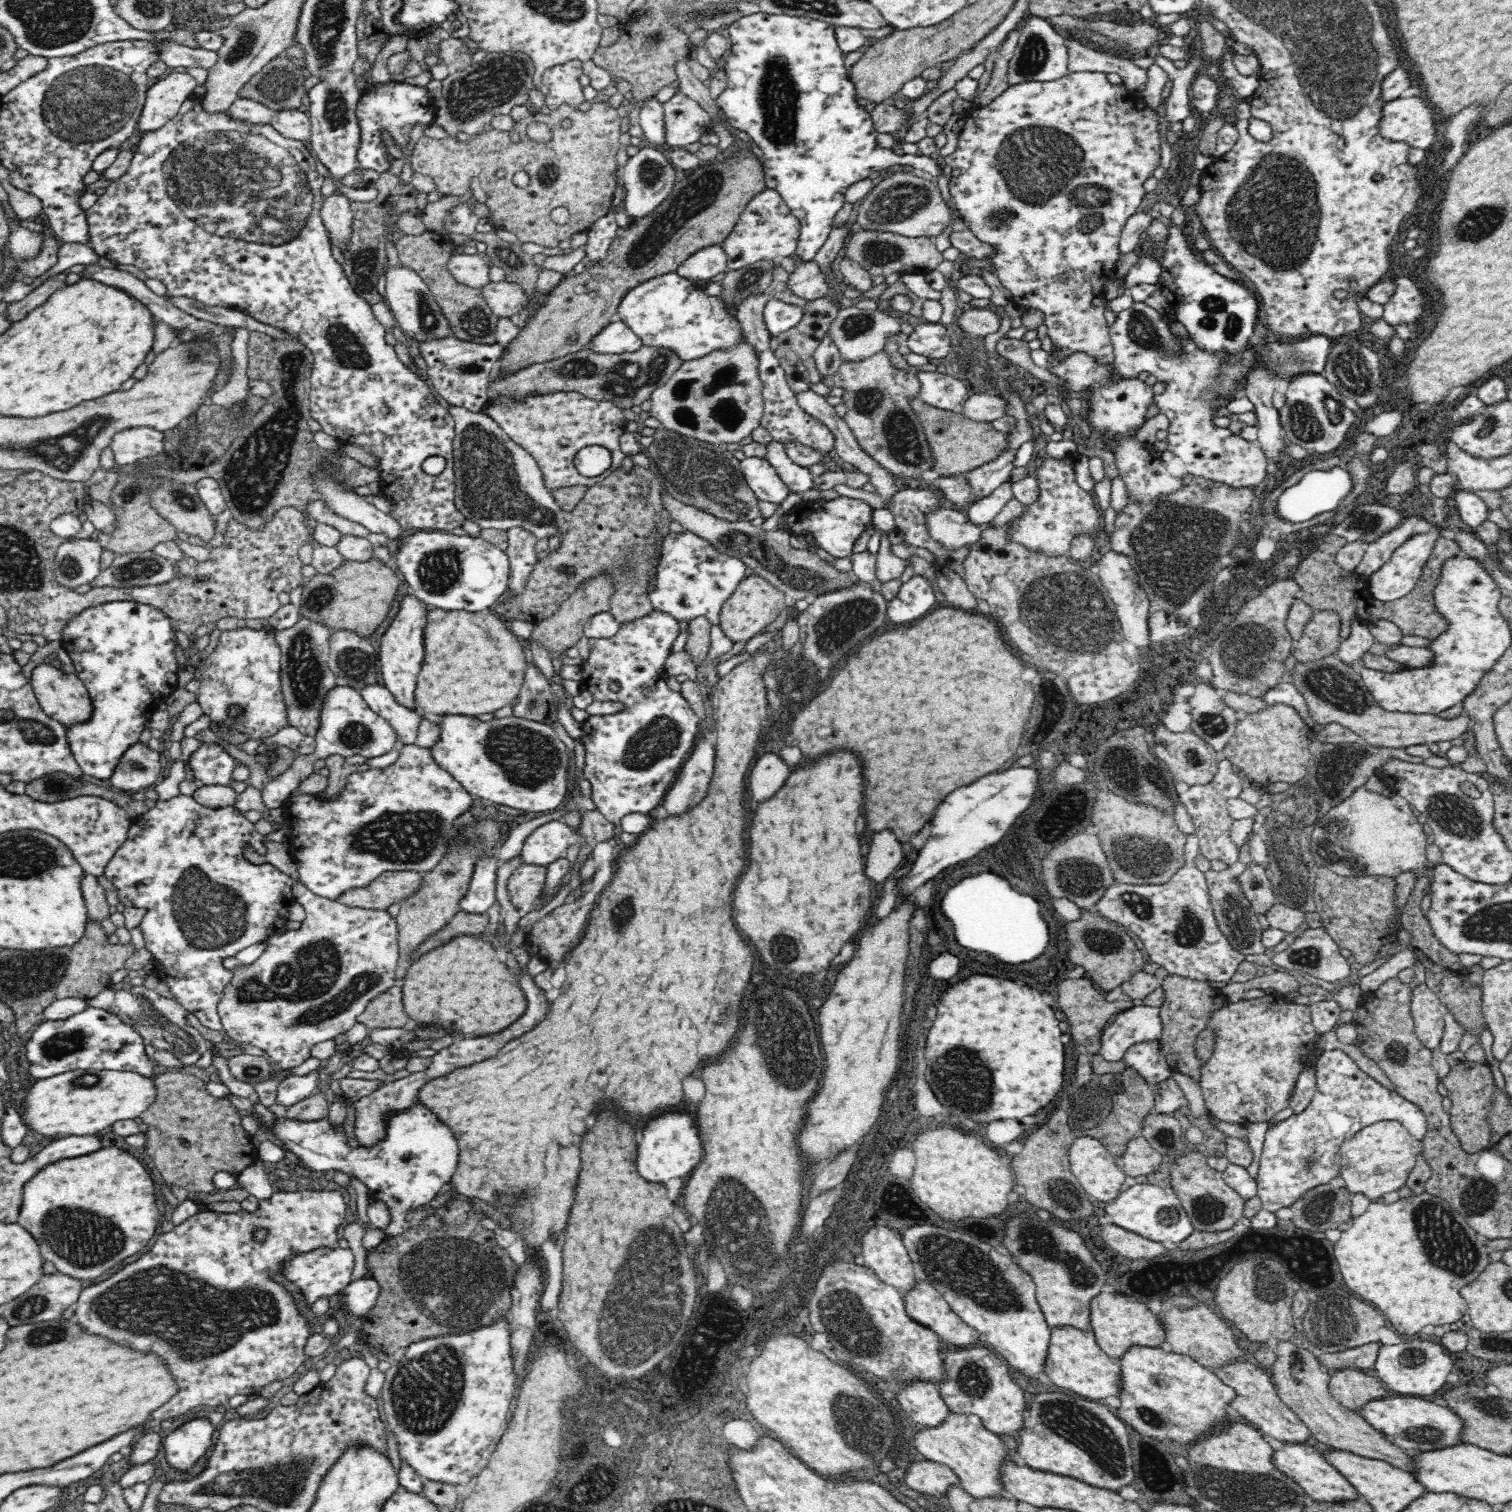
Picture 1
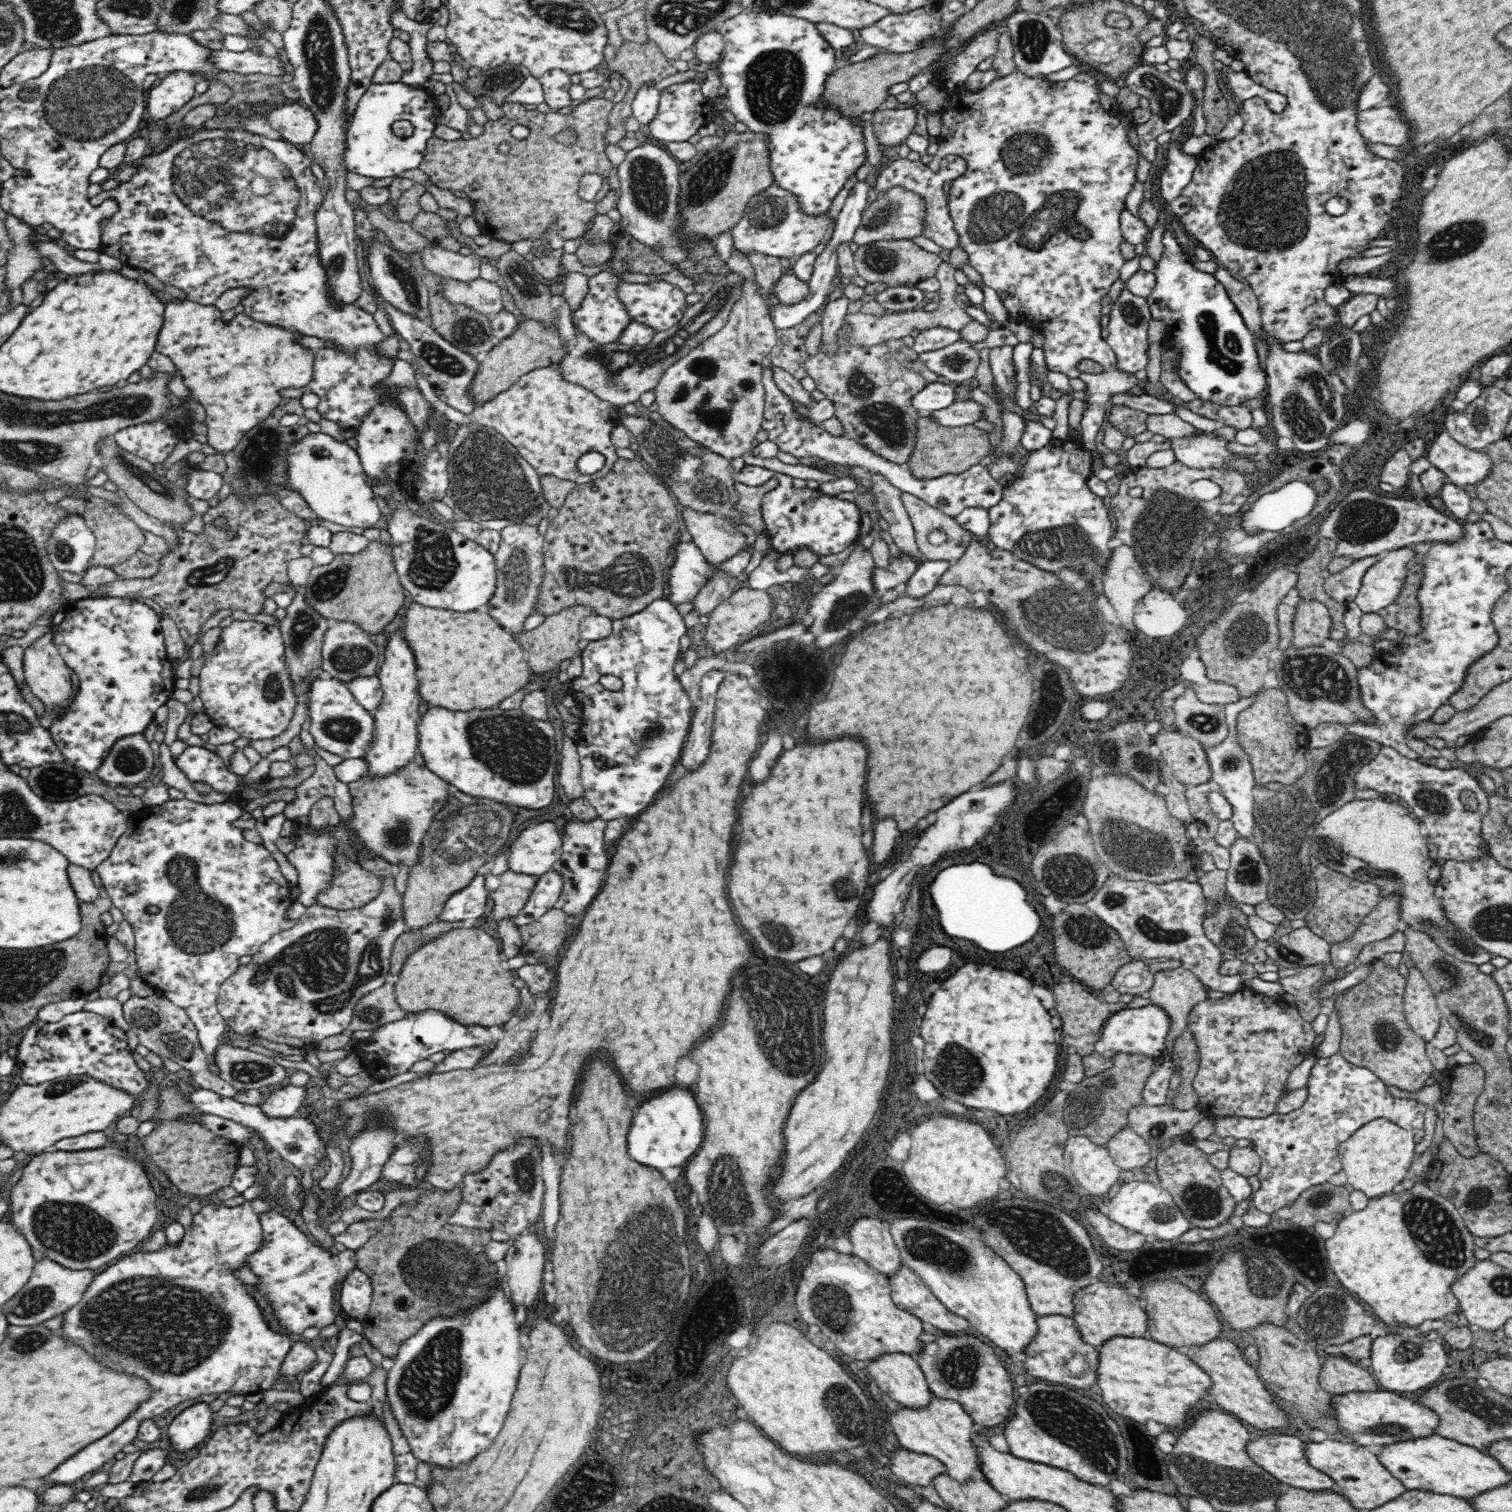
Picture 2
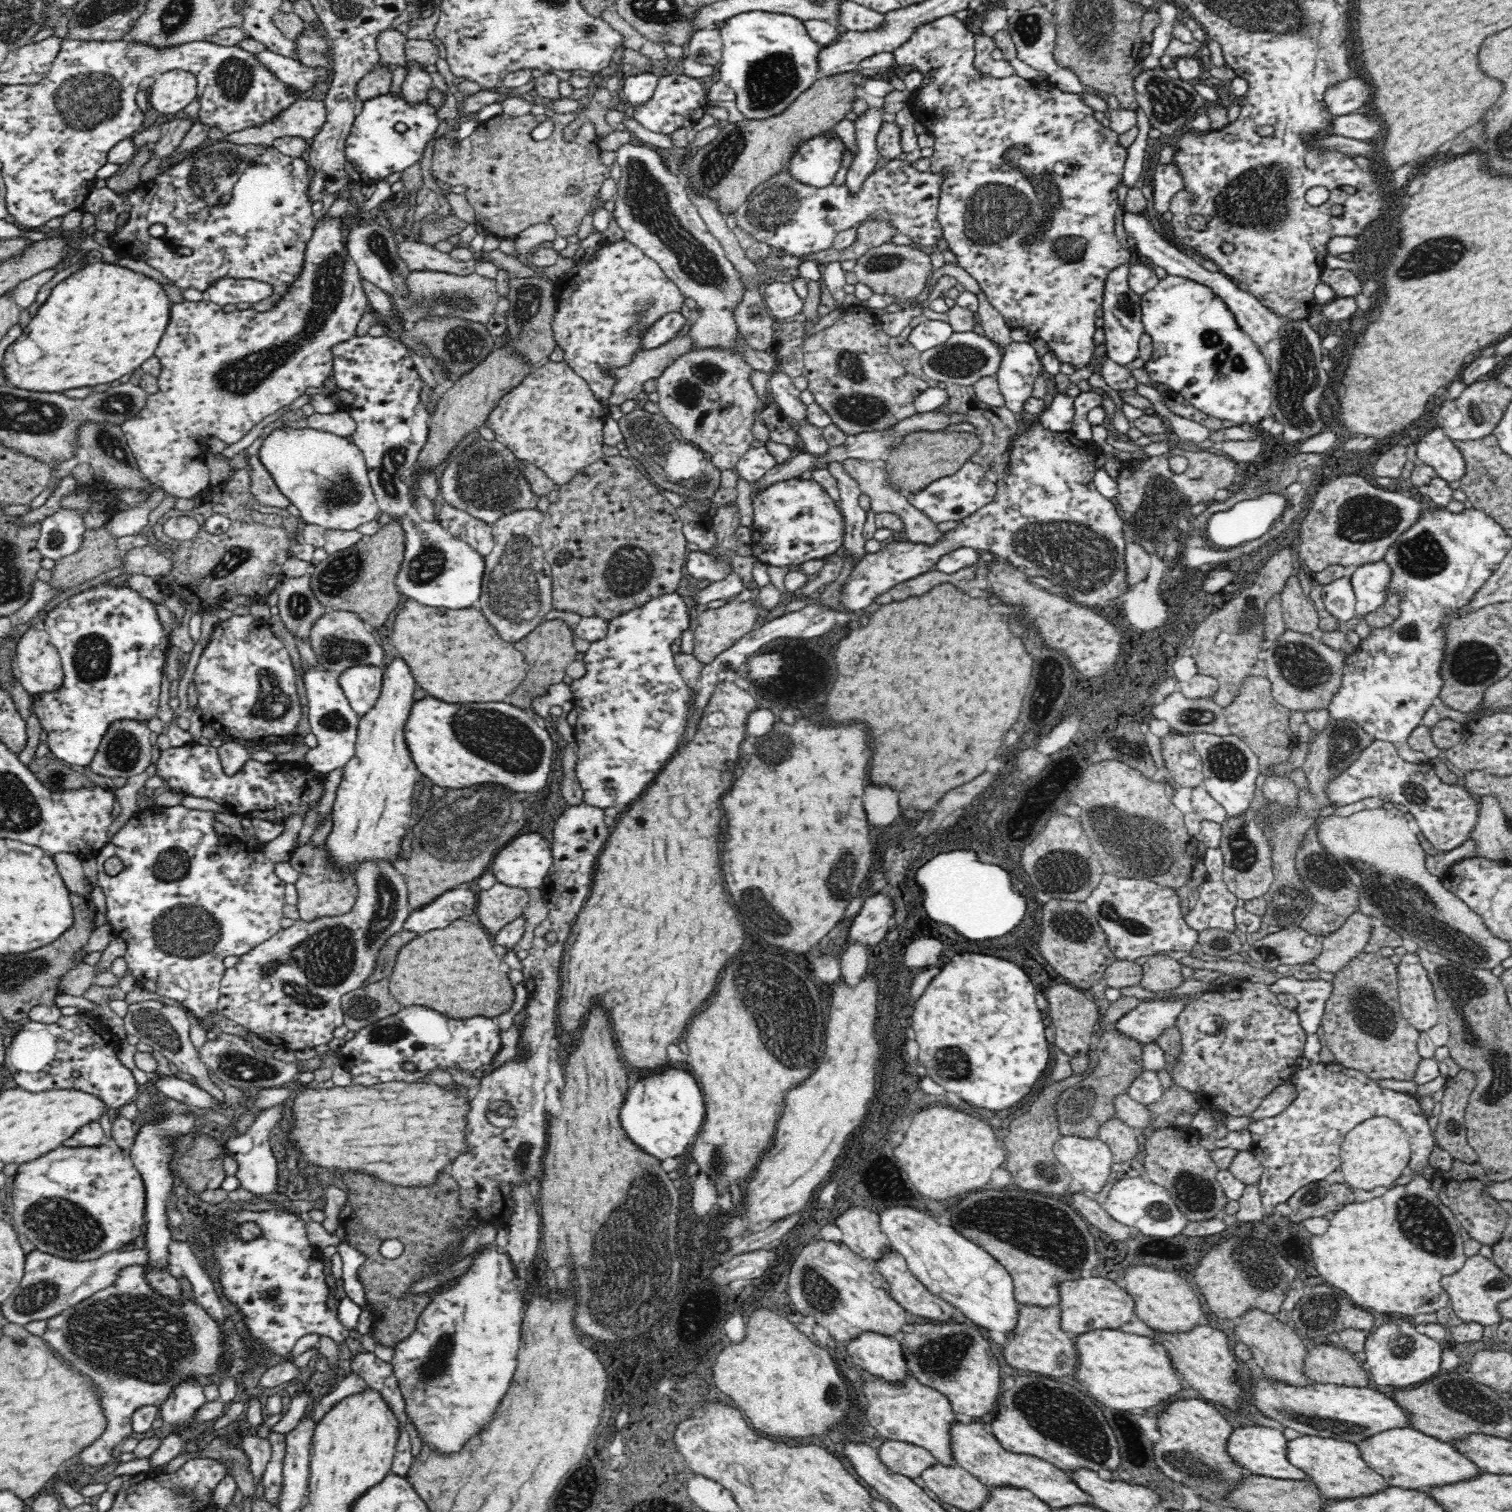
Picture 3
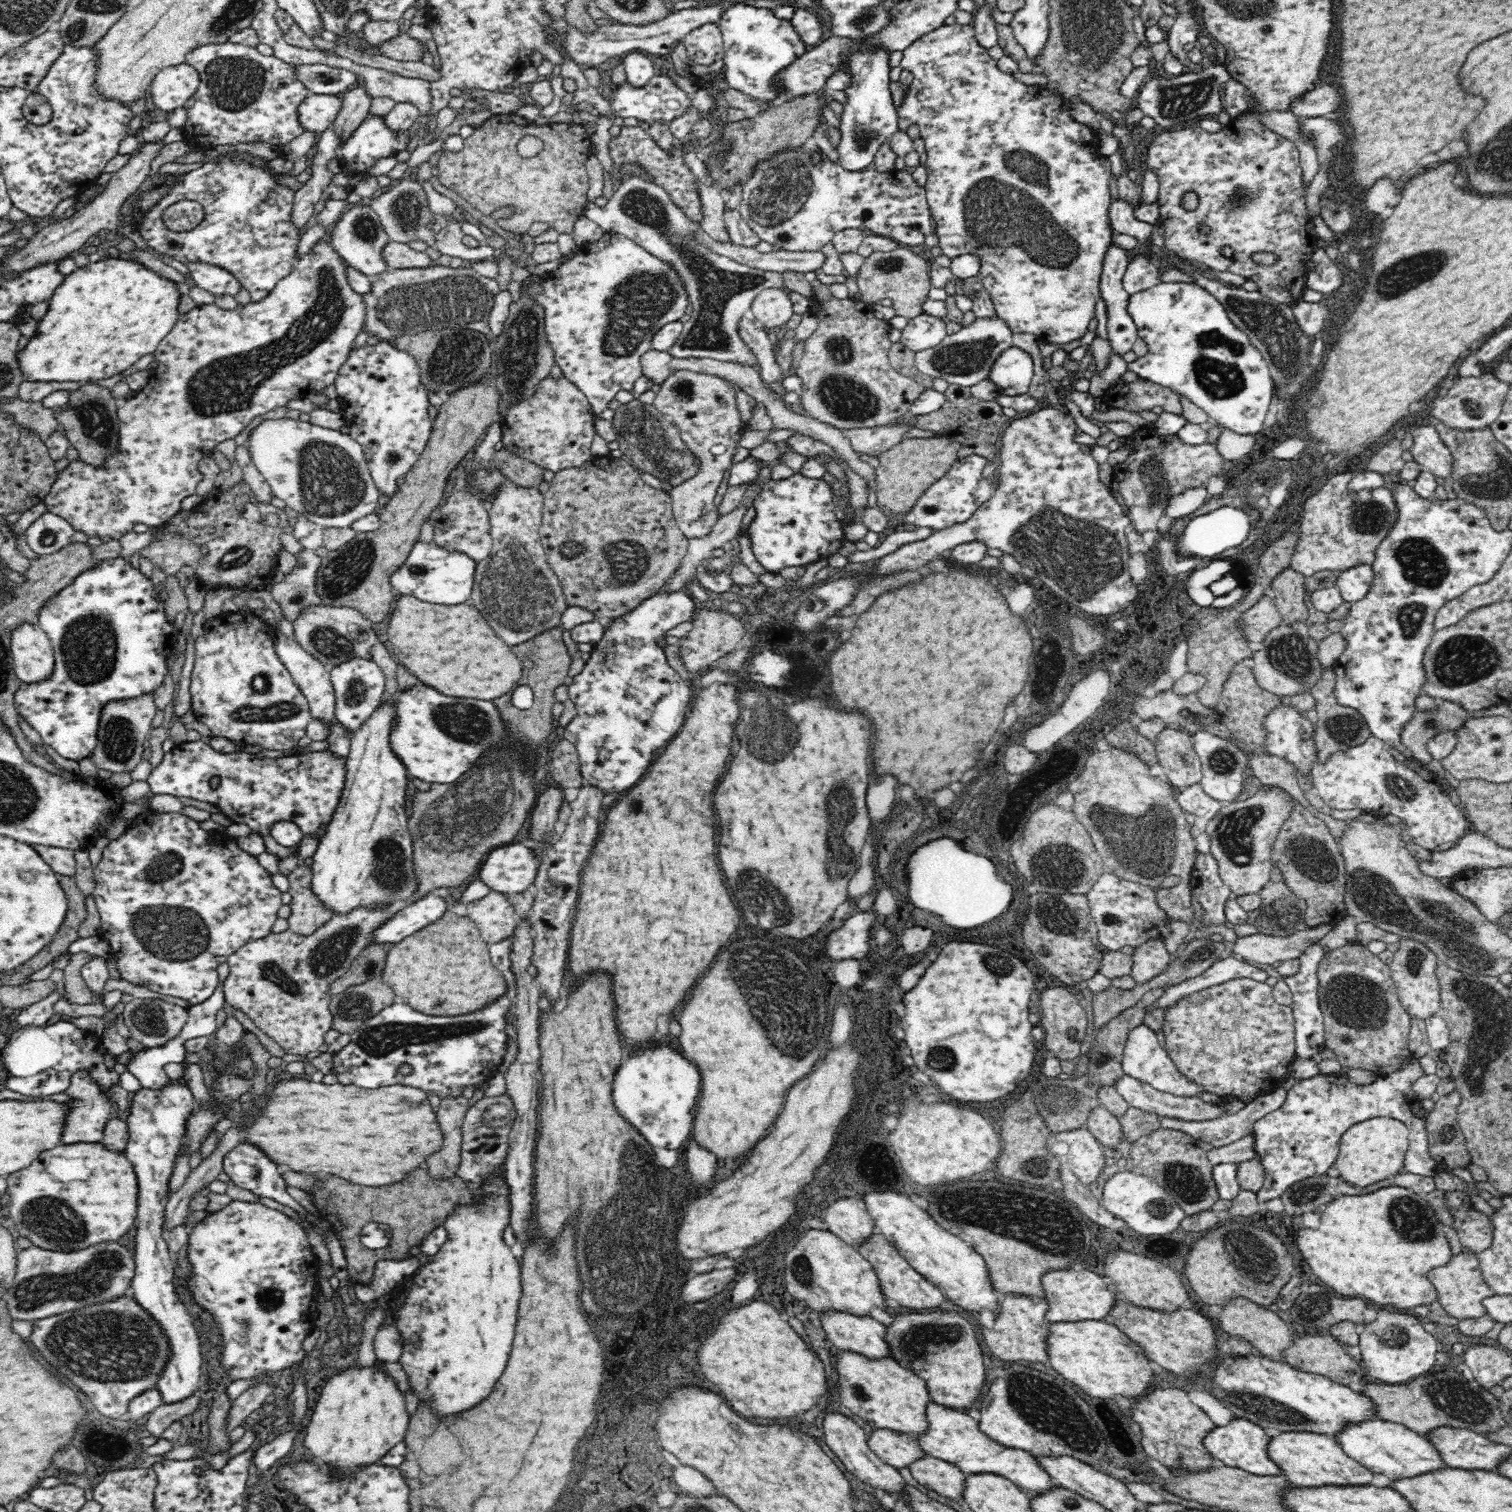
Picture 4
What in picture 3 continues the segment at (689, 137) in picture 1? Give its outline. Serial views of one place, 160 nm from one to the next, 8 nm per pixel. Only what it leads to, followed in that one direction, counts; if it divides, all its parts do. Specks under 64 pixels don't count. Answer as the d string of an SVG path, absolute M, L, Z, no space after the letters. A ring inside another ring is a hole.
M664 74L663 77L659 78L654 97L640 108L634 106L634 118L644 128L658 134L671 135L678 128L686 128L686 130L692 128L706 114L706 109L710 105L702 86L701 80L690 76Z

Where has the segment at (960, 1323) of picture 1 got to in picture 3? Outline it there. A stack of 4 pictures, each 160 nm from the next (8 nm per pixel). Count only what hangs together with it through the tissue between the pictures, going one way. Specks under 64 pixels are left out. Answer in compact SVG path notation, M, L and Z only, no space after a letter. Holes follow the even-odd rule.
M897 1252L876 1262L878 1272L888 1281L890 1297L907 1312L928 1318L930 1322L953 1322L956 1308L932 1293L913 1275Z

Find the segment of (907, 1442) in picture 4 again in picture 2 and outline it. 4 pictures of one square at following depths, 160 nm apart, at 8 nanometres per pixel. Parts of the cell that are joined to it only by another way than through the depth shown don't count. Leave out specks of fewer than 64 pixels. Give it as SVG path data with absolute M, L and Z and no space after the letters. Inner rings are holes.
M906 1449L890 1455L890 1470L905 1485L930 1486L938 1476L948 1474L944 1464L933 1456L920 1455Z

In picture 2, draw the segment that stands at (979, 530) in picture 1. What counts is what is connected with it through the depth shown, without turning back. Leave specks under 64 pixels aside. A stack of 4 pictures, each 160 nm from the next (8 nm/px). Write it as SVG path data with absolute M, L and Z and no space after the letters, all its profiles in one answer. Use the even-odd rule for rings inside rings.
M903 492L903 504L915 529L918 548L927 561L942 560L952 564L965 554L971 542L976 538L972 532L965 530L954 517L908 492Z

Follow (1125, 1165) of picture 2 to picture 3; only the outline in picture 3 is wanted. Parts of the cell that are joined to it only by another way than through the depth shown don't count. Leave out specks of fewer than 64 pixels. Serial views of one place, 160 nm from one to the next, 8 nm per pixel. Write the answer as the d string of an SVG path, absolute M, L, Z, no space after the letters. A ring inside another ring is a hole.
M1112 1118L1100 1130L1099 1139L1112 1151L1113 1162L1128 1162L1140 1152L1139 1132L1127 1126L1122 1120Z

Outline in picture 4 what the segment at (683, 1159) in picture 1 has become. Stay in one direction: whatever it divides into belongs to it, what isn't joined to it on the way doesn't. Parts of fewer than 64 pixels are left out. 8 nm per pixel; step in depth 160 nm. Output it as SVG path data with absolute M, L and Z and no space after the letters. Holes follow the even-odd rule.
M644 1048L642 1052L632 1052L628 1062L620 1068L614 1084L614 1106L620 1116L624 1116L624 1120L632 1124L654 1148L678 1150L690 1140L702 1090L700 1084L702 1080L698 1070L680 1054L674 1054L670 1048Z

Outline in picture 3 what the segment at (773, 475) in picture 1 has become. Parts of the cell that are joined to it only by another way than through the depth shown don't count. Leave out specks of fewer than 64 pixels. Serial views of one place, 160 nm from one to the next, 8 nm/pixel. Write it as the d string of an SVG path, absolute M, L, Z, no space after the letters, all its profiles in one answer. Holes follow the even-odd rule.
M791 478L773 482L752 494L754 520L752 553L772 566L800 565L809 560L835 555L846 536L846 518L837 500L832 499L813 478Z

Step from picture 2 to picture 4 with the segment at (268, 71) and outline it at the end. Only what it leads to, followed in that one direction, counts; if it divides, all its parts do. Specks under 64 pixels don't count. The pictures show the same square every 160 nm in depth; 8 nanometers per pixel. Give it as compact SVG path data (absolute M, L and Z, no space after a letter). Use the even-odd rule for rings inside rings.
M299 64L293 65L293 68L294 77L310 94L339 96L358 84L358 77L344 68L332 68L325 64Z

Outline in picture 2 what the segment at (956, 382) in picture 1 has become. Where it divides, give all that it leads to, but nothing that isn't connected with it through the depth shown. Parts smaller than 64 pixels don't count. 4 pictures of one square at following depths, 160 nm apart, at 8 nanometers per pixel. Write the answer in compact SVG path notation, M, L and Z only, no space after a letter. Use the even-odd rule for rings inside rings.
M930 382L912 398L916 410L922 413L932 413L952 406L961 398L960 386L950 382Z

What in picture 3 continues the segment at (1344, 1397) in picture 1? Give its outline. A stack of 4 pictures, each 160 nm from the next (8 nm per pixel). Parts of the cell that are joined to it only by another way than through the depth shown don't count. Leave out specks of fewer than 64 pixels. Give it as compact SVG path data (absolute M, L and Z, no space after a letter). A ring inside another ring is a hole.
M1325 1341L1308 1352L1304 1372L1313 1384L1337 1384L1344 1387L1370 1386L1368 1371L1352 1352L1340 1349Z

